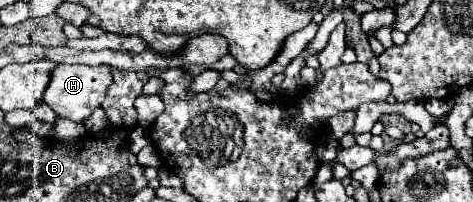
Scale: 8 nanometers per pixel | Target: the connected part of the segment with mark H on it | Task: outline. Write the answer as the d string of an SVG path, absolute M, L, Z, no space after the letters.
M58 63L56 69L50 71L50 83L46 87L44 101L56 111L58 117L82 123L96 107L102 105L102 101L106 97L106 89L110 83L112 83L112 69L110 67Z

